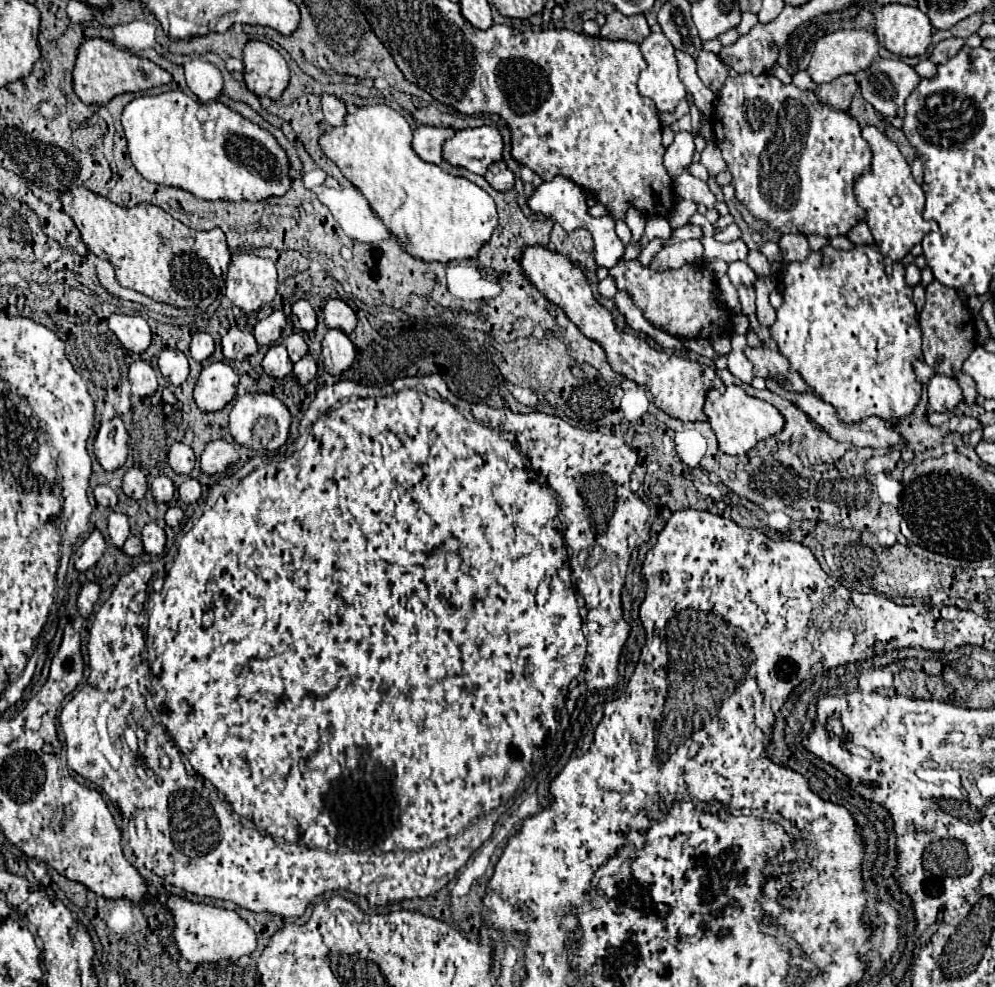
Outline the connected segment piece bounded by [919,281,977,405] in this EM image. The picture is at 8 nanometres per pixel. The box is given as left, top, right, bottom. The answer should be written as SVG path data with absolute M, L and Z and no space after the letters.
M933 281L927 285L927 301L921 311L921 329L923 329L923 357L929 367L933 367L937 373L949 375L959 381L963 389L963 397L967 405L975 403L977 387L975 381L961 371L963 361L971 355L971 349L975 349L975 321L971 311L965 307L965 301L959 297L957 289L947 289L939 281Z

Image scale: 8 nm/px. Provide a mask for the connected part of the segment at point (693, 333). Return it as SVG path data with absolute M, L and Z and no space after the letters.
M619 259L619 263L609 269L609 273L615 277L619 289L631 293L635 305L651 323L655 323L655 327L681 337L713 337L719 333L729 333L731 313L727 309L717 309L711 303L709 293L713 283L703 263L687 263L681 269L657 273L649 267L641 267L637 261Z

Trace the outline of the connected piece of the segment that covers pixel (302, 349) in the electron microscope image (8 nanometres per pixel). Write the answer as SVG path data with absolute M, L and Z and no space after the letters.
M299 333L289 335L289 337L285 339L285 347L287 347L287 351L289 351L289 359L291 359L293 363L299 361L299 359L307 353L307 343L303 341L303 337L301 337Z

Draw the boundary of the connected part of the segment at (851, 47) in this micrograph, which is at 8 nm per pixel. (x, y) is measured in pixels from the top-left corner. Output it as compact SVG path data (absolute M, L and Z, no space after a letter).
M843 29L843 31L835 31L835 33L827 33L823 35L813 51L813 59L807 67L807 73L811 75L811 79L821 85L821 83L829 83L833 79L837 79L839 75L845 73L857 73L863 71L871 65L871 61L877 57L879 51L879 43L871 41L871 31L865 29Z

